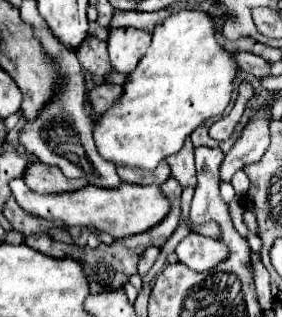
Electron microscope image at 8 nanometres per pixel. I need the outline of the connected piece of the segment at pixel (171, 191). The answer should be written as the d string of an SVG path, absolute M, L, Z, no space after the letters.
M170 177L164 185L160 185L164 197L170 201L170 211L168 215L158 223L154 225L152 229L144 231L144 233L138 233L138 235L132 235L132 237L124 237L124 239L116 239L112 245L98 245L96 249L90 249L90 247L76 247L76 245L66 245L62 241L54 241L50 239L48 235L40 235L40 237L26 237L24 243L44 255L50 255L54 259L64 259L64 257L70 257L74 261L78 261L84 269L84 275L90 277L90 295L98 295L98 293L106 293L106 291L116 291L116 289L124 289L124 283L136 273L136 265L138 265L138 259L140 255L144 253L146 247L158 247L162 249L164 243L168 241L168 237L174 233L178 221L180 221L180 193L182 193L182 187L178 185L178 181L174 177Z

